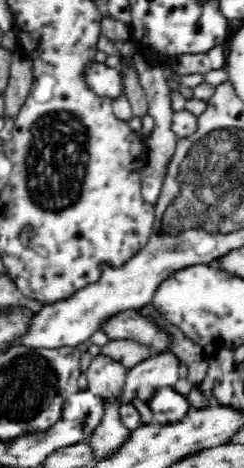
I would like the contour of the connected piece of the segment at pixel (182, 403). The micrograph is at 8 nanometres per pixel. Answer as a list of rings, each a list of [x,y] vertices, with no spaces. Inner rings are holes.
[[[171,387],[159,388],[147,403],[152,423],[169,426],[183,419],[190,410],[188,400],[174,392]]]

